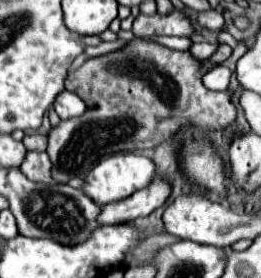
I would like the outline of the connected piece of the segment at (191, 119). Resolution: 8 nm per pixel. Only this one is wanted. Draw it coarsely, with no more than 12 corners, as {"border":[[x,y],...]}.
{"border":[[133,39],[65,79],[89,113],[47,135],[51,177],[237,111],[189,51]]}

